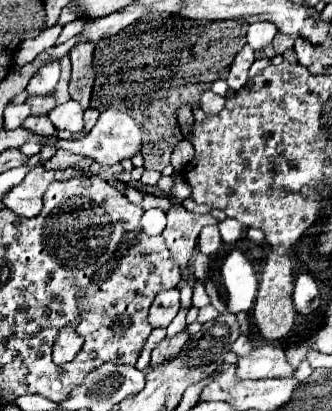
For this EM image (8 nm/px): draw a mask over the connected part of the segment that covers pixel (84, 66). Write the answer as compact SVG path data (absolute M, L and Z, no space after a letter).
M88 40L78 42L70 50L70 60L72 60L72 78L70 78L70 96L78 100L84 108L90 106L90 96L92 96L92 86L96 80L96 72L92 66L92 54L94 54L94 44Z

